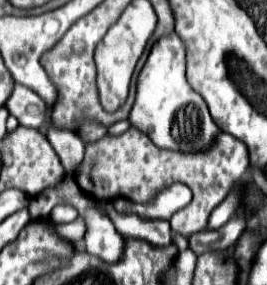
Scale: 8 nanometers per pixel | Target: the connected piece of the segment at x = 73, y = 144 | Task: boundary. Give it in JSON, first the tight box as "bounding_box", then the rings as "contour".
{"bounding_box":[47,126,85,174],"contour":[[[49,126],[47,138],[51,146],[57,150],[57,156],[61,158],[65,172],[75,174],[77,166],[83,162],[83,156],[85,156],[85,142],[77,134],[71,134],[67,130],[57,130],[51,126]]]}

